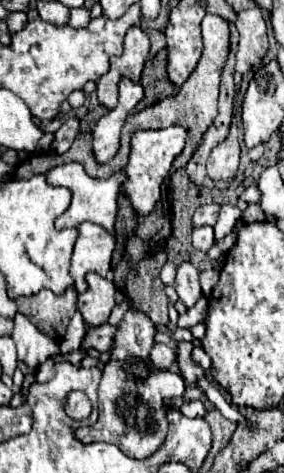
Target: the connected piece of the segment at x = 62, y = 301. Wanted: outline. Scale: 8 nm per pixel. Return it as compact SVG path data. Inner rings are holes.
M71 286L63 294L41 290L33 296L19 296L17 308L25 314L41 332L59 340L67 332L67 324L77 310L77 290Z

